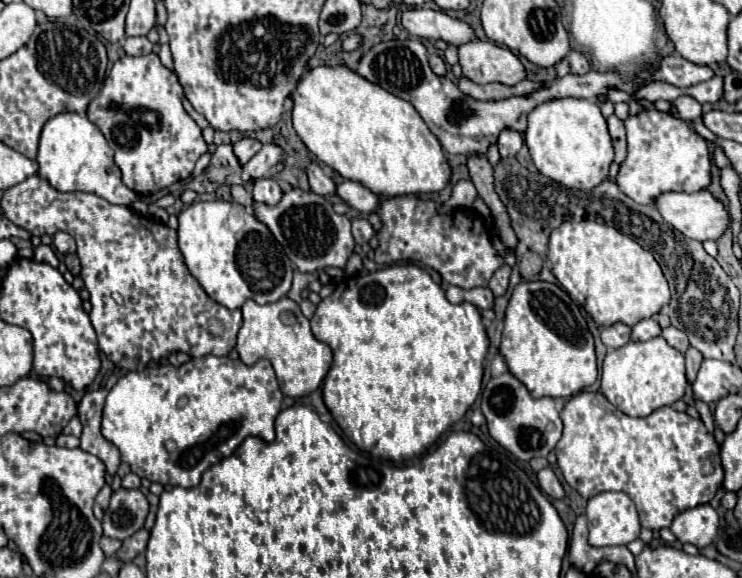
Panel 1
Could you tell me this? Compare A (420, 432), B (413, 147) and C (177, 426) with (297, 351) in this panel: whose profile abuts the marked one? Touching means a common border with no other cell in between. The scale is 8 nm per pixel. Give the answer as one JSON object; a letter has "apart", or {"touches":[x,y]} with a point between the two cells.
{"A":{"touches":[326,344]},"B":"apart","C":{"touches":[272,368]}}

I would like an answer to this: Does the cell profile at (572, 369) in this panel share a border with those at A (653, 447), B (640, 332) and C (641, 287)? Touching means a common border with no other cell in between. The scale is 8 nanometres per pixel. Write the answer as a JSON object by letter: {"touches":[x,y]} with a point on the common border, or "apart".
{"A":{"touches":[573,394]},"B":"apart","C":{"touches":[570,297]}}

